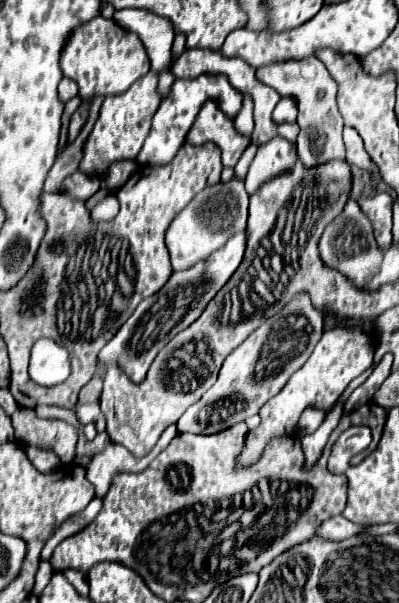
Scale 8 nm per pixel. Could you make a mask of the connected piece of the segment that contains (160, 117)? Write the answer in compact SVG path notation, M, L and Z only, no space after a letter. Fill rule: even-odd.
M200 75L198 79L190 79L190 81L184 81L184 79L176 79L168 97L160 103L158 107L158 113L154 115L152 119L152 129L136 157L136 161L140 165L166 165L170 163L176 153L180 151L180 147L184 145L184 139L186 139L186 133L188 129L192 127L198 111L200 111L200 105L206 101L206 99L216 99L222 107L222 111L230 117L230 119L236 119L236 115L240 113L242 109L242 101L244 101L244 95L242 91L234 89L230 79L226 79L226 75Z

